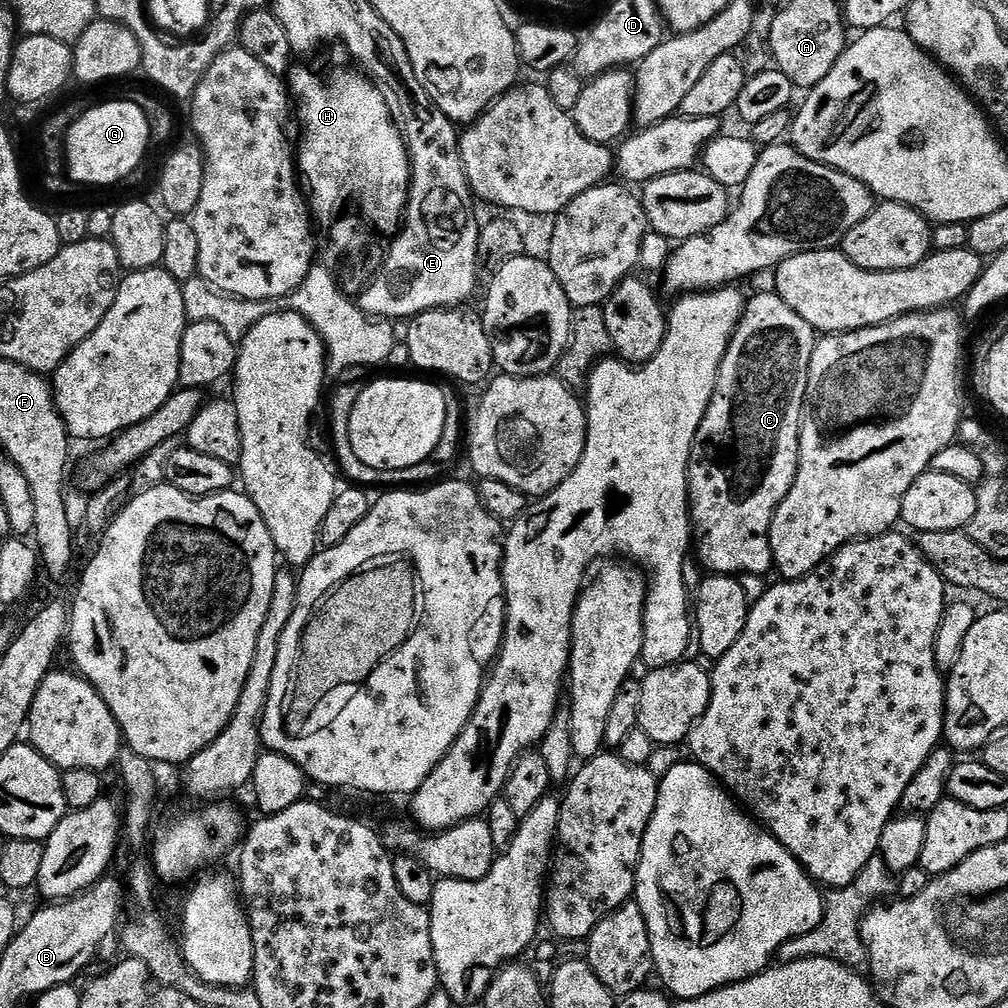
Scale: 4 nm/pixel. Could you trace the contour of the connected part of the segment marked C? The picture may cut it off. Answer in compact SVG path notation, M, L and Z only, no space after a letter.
M775 291L760 292L756 297L749 299L744 305L744 313L732 335L730 346L722 358L722 366L718 370L718 382L714 386L714 394L710 398L710 406L702 418L702 426L698 426L698 434L694 438L694 446L688 463L688 514L692 517L692 539L694 541L694 556L700 559L700 564L708 574L718 576L764 576L773 571L772 547L768 541L768 531L772 525L774 514L778 506L790 494L794 486L794 478L798 474L800 461L800 419L804 417L804 399L808 385L808 371L810 358L816 349L818 333L815 328L806 322L806 318L798 318L786 302L776 295Z

